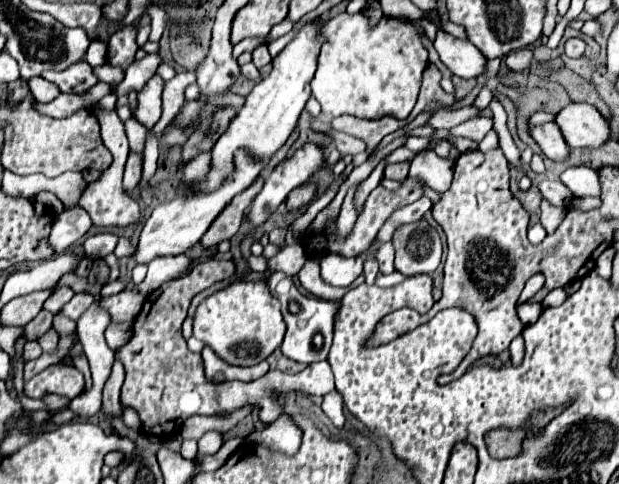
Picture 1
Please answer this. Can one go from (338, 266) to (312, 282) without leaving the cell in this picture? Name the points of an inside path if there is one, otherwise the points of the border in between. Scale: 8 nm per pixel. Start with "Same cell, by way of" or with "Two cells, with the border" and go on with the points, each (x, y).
Two cells, with the border (319, 263), (321, 265), (321, 278), (326, 283), (341, 288), (348, 288)

